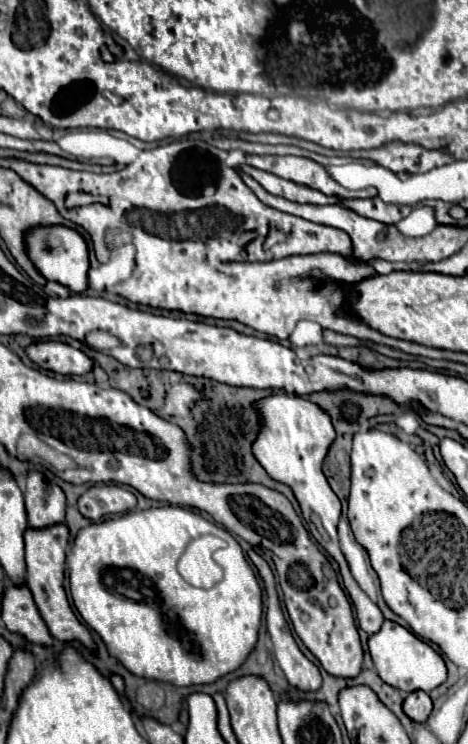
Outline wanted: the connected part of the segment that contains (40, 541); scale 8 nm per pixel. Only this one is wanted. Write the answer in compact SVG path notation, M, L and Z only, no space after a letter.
M57 523L51 527L43 527L43 529L33 529L29 527L25 531L25 565L27 565L27 575L25 575L25 583L29 585L35 605L43 617L43 621L47 623L49 631L53 637L61 639L61 641L81 641L85 647L95 647L93 639L87 631L85 625L79 623L79 619L75 617L65 589L63 589L63 571L65 571L65 549L69 543L69 529L65 523Z

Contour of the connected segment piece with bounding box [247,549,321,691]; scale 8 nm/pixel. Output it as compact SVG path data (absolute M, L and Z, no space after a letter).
M253 549L247 551L247 557L253 561L253 565L257 567L263 583L265 583L265 593L267 593L267 613L265 613L265 619L267 619L267 631L271 635L271 641L273 641L273 653L287 677L287 681L293 685L293 687L299 687L303 691L317 691L319 685L321 685L321 675L319 675L319 669L315 663L311 663L299 649L299 645L295 643L293 635L291 635L291 629L287 627L287 621L283 617L283 611L281 611L281 605L279 605L279 597L277 597L277 591L275 591L275 579L273 579L273 573L269 569L269 565L263 561L263 557L259 557Z

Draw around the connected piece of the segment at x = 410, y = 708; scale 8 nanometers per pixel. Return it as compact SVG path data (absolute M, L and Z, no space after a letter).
M413 691L403 701L403 711L407 717L411 717L417 723L425 723L429 719L429 713L433 709L431 697L425 691Z

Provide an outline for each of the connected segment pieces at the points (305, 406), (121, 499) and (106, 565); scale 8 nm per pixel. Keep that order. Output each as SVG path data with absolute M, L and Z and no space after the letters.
M273 393L269 397L263 397L263 399L255 401L253 407L255 407L255 411L259 415L259 423L261 423L261 431L251 445L255 459L261 463L261 467L267 471L267 475L271 479L281 481L281 483L289 485L291 489L295 489L299 483L305 483L303 519L307 521L309 531L317 539L317 543L337 561L341 577L343 577L343 585L355 605L359 627L367 635L377 633L381 629L385 617L383 617L381 609L361 591L361 587L353 579L349 565L339 549L337 523L341 517L341 501L335 497L335 493L331 491L331 487L321 471L327 449L335 439L335 429L331 425L331 417L327 413L321 413L321 409L317 409L317 405L313 405L311 401L301 399L299 395L289 397L285 393Z
M93 485L79 497L77 505L87 519L99 521L103 515L131 511L137 505L137 499L119 485Z
M169 505L131 511L119 519L91 523L75 535L75 541L69 547L67 567L71 597L77 611L85 623L101 635L111 655L117 657L133 675L167 681L177 687L213 683L221 675L235 671L255 647L263 601L261 587L245 557L243 565L229 569L229 577L211 589L195 589L175 569L179 551L201 535L217 535L229 545L237 545L237 541L217 523L201 517L195 511Z

